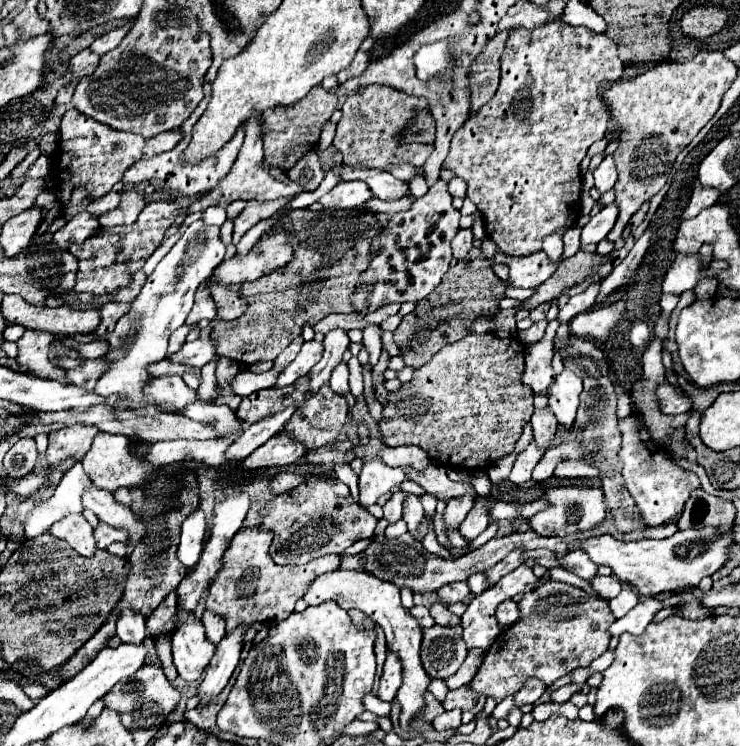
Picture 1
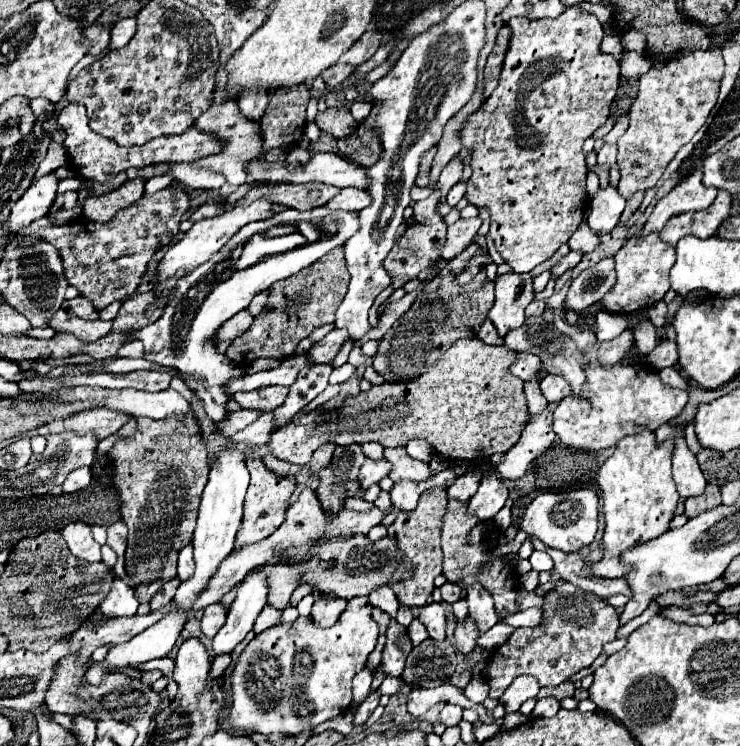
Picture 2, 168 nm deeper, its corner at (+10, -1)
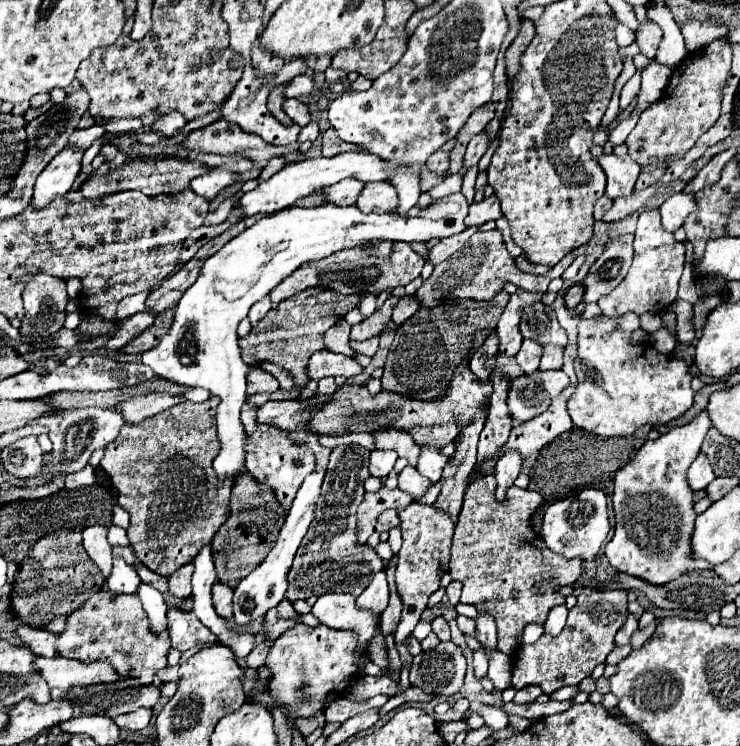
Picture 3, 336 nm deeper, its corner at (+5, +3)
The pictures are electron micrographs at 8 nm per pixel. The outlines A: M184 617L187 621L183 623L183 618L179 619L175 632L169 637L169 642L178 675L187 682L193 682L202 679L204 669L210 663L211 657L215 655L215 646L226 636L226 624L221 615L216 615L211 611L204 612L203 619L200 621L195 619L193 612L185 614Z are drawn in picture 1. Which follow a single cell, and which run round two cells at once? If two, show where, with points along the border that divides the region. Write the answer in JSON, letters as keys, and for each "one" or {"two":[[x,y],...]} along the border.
{"A":{"two":[[200,620],[204,636],[216,645]]}}

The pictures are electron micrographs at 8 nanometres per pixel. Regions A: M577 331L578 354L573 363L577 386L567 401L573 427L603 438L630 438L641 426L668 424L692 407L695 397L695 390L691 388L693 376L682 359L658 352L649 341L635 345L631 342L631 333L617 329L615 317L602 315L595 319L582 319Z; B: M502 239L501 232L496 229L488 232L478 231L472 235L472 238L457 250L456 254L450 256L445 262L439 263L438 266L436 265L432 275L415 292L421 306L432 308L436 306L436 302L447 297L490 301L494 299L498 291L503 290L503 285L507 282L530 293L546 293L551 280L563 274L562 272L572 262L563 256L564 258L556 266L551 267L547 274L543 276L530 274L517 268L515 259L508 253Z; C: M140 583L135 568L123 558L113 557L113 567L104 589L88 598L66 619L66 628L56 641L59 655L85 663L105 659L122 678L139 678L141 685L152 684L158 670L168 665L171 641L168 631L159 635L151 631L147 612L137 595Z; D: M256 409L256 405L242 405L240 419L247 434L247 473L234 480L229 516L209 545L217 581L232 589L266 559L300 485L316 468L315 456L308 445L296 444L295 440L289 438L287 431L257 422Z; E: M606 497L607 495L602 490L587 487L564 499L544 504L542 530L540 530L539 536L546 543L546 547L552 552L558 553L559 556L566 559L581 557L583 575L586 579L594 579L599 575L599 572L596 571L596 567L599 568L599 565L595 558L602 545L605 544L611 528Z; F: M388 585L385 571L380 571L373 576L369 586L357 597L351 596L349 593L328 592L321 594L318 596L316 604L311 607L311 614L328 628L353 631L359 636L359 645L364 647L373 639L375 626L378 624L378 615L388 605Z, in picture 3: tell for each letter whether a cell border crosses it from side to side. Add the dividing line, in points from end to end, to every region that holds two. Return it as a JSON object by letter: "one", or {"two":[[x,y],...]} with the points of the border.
{"A":"one","B":"one","C":{"two":[[104,588],[114,593],[136,595]]},"D":{"two":[[247,473],[258,483],[267,485],[275,499],[286,511]]},"E":"one","F":{"two":[[356,597],[355,604],[359,608],[367,609],[377,618]]}}

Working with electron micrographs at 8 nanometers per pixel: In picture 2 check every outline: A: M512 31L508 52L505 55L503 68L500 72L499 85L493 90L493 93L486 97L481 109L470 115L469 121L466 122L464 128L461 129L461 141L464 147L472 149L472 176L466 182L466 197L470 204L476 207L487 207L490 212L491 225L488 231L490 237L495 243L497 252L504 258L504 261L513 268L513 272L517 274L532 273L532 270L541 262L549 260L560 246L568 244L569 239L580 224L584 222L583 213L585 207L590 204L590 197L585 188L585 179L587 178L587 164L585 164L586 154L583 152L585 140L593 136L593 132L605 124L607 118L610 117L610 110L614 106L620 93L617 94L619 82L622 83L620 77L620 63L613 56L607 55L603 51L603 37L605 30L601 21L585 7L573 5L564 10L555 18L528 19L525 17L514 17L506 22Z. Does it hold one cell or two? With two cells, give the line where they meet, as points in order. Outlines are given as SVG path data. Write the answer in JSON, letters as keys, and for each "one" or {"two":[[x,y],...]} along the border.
{"A":"one"}

